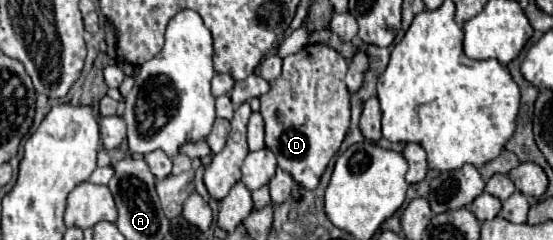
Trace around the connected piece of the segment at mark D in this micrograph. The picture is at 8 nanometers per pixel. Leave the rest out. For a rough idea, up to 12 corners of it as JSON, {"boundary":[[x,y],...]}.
{"boundary":[[308,45],[260,97],[266,147],[308,191],[350,125],[346,59]]}

